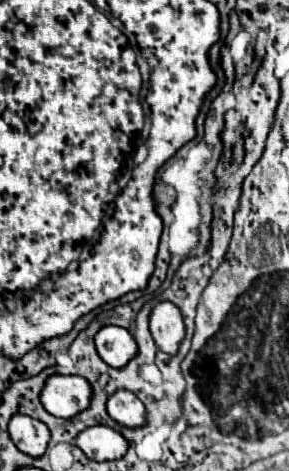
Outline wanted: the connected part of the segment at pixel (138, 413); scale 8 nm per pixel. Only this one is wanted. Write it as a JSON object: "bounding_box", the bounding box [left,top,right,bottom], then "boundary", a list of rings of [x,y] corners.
{"bounding_box":[107,389,145,427],"boundary":[[[119,389],[107,399],[107,413],[125,427],[145,425],[145,407],[137,395],[127,389]]]}

